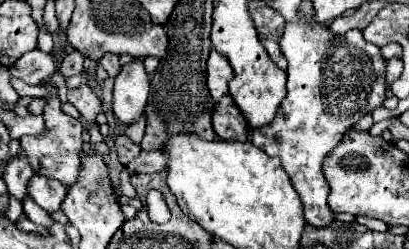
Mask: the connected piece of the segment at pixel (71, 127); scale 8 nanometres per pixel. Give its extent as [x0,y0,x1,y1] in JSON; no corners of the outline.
[21,96,83,186]

